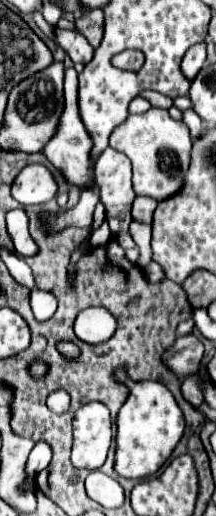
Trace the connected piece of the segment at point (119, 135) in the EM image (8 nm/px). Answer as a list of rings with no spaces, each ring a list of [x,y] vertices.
[[[150,108],[150,112],[130,116],[124,124],[120,124],[112,132],[110,146],[130,158],[132,172],[134,172],[132,182],[136,194],[150,196],[162,202],[182,190],[184,176],[190,166],[192,138],[186,124],[172,120],[166,110]]]

